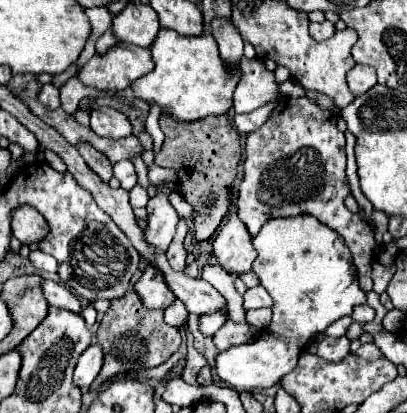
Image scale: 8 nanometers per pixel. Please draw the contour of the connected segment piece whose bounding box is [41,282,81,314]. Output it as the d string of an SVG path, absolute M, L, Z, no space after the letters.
M43 282L41 288L43 288L43 296L49 302L49 306L65 308L65 310L71 310L71 312L77 312L77 314L81 312L79 300L65 286L61 286L57 282Z

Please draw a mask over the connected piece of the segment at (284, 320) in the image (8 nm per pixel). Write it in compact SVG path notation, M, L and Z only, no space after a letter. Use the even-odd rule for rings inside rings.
M315 216L269 220L253 238L253 246L257 250L253 272L273 298L273 320L263 336L217 356L217 376L239 392L277 384L279 378L295 368L309 340L325 332L341 316L351 314L355 306L367 304L367 294L359 288L351 250L333 228L325 228Z

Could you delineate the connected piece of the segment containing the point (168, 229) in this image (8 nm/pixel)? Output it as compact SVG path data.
M161 184L157 188L157 194L147 204L149 216L147 216L145 240L161 250L167 250L167 246L171 244L175 236L175 226L179 220L179 214L169 202L169 194L171 194L171 188Z

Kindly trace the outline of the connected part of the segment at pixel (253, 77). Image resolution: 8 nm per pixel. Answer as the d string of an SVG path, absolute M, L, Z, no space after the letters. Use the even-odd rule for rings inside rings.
M259 58L255 60L241 60L241 80L233 94L233 110L237 114L253 112L273 100L279 100L279 82L275 74L263 68Z

